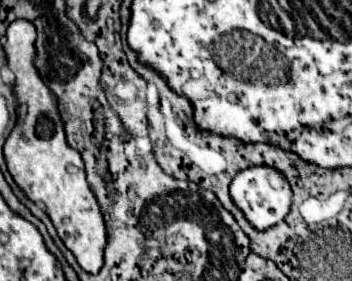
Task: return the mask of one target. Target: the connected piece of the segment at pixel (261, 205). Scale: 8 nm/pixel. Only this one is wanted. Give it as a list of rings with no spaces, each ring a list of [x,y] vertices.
[[[250,166],[248,170],[240,170],[230,184],[230,196],[234,204],[244,212],[248,222],[258,228],[266,230],[286,218],[292,204],[292,188],[280,170],[272,170],[270,166]]]

